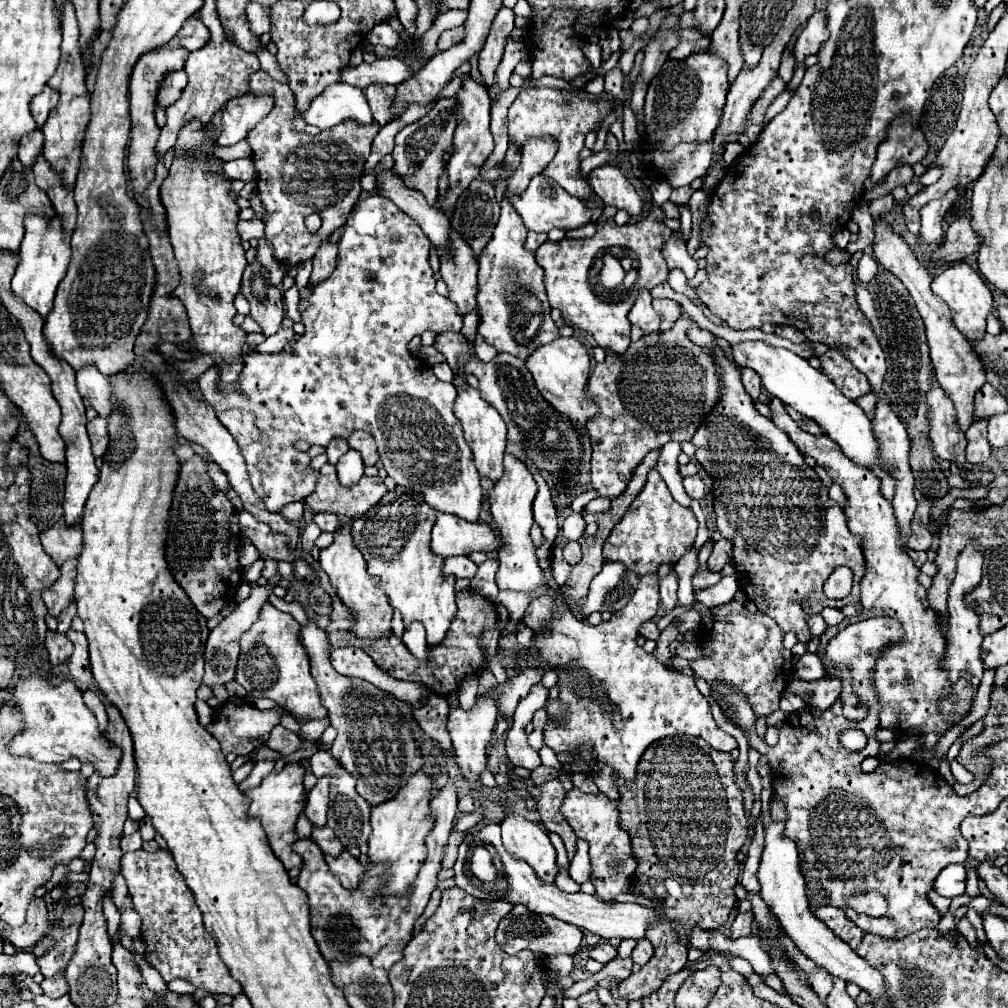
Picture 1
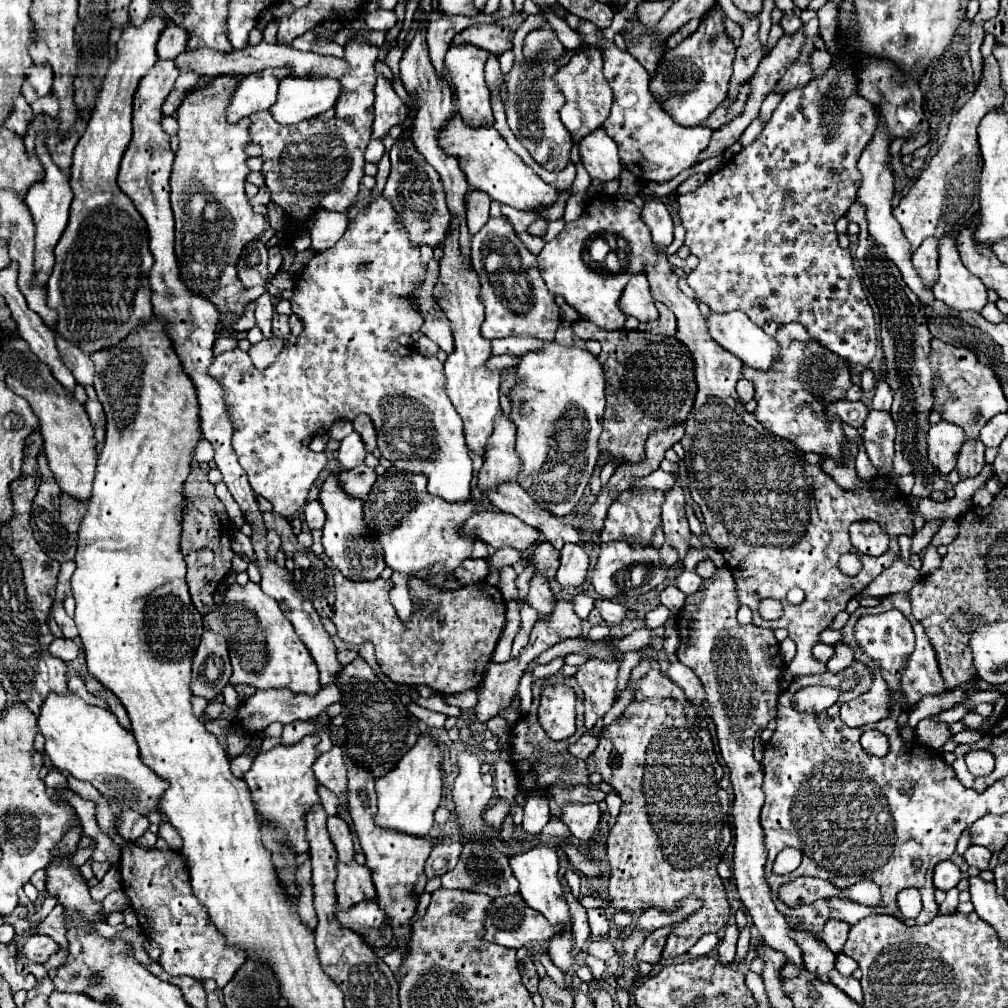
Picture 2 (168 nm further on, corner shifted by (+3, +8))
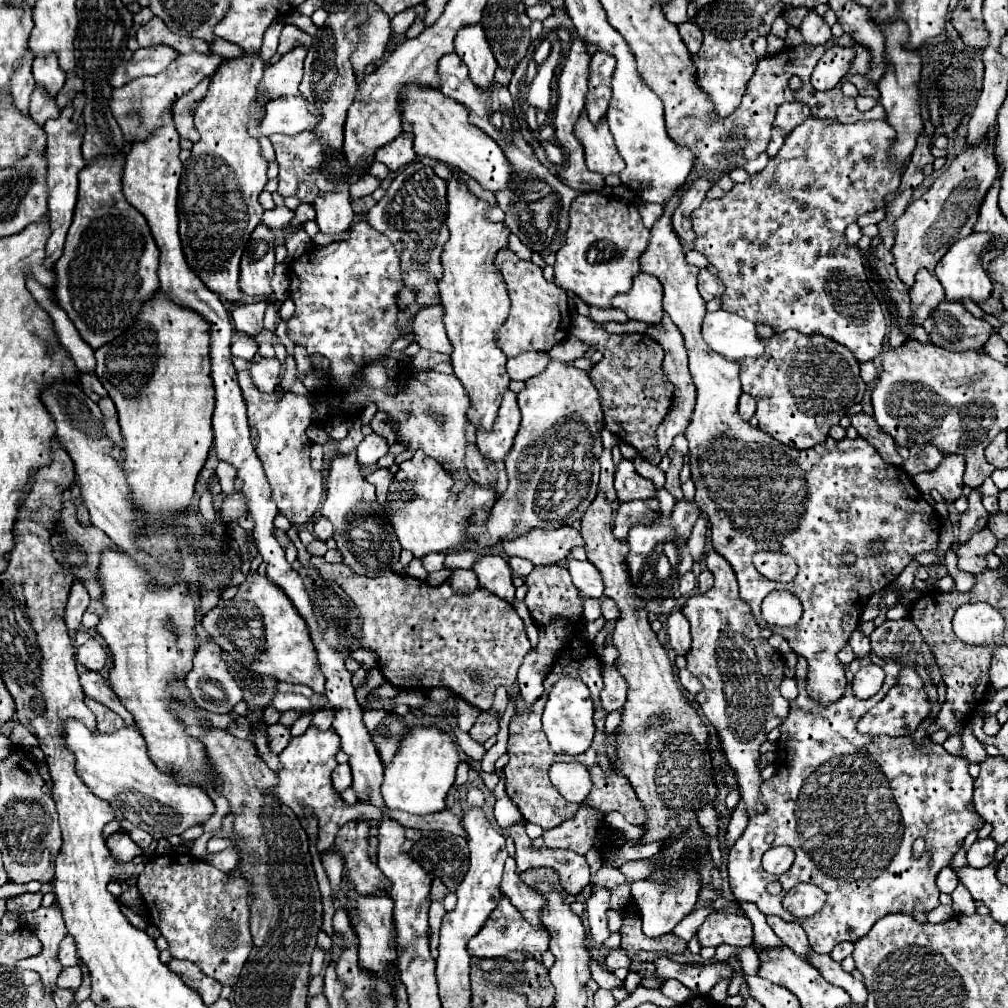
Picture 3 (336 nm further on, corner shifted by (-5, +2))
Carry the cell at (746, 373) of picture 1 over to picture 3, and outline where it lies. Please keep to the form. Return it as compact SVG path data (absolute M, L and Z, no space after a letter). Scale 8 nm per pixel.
M743 393L741 399L739 399L739 415L741 415L745 421L749 421L749 419L755 415L755 407L757 407L755 397L749 395L749 393Z

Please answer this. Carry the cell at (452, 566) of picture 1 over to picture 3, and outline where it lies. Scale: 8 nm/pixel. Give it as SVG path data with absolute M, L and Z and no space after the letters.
M435 553L435 555L427 555L427 559L423 561L423 567L431 573L431 571L437 571L441 567L445 567L445 555L441 553Z

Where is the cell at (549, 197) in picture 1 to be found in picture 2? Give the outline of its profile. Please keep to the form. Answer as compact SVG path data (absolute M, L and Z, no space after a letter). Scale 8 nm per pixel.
M455 115L451 117L451 121L447 121L447 125L443 125L443 133L439 133L439 145L443 145L443 149L447 149L451 157L459 157L461 169L467 175L467 181L471 187L485 191L491 199L499 203L507 203L515 209L529 211L541 205L551 207L559 197L551 185L541 181L521 161L521 157L507 147L505 139L499 135L495 127L489 127L489 125L471 127L471 125L465 125L459 115Z

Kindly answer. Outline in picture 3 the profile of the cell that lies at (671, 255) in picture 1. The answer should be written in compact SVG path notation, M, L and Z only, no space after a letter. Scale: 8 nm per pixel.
M645 203L645 205L639 205L639 211L641 211L641 217L643 217L643 223L647 229L651 229L655 225L655 221L663 215L663 205L655 205L655 203Z

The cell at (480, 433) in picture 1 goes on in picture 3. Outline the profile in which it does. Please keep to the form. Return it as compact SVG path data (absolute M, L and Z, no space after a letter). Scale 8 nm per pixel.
M455 175L447 183L447 199L447 227L451 237L441 255L443 279L439 281L441 305L445 309L443 323L453 343L453 373L461 379L463 387L471 397L471 409L467 411L469 423L475 429L491 431L497 419L497 411L501 407L503 393L509 389L511 383L505 371L507 357L495 345L495 331L507 319L509 299L507 289L503 287L503 279L499 279L499 271L495 271L493 267L495 251L499 251L499 247L507 247L509 229L503 223L487 221L485 209L489 207L489 203L477 199Z

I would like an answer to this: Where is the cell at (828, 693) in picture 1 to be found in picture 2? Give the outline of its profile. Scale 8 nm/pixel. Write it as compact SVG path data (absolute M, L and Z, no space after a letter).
M839 641L839 643L835 645L835 655L833 655L833 659L827 663L827 669L833 671L833 673L839 673L839 671L843 671L845 667L849 667L851 663L853 663L853 649L851 649L847 643Z

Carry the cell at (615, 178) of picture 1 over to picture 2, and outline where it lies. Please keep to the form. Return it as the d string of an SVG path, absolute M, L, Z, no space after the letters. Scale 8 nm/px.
M603 127L579 141L579 155L591 179L599 179L603 183L619 179L621 161L617 155L617 143L605 133Z

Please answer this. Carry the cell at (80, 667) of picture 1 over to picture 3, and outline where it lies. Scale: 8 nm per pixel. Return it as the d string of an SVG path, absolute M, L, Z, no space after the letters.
M73 583L71 587L71 593L69 593L69 601L67 601L67 607L65 607L65 625L69 629L71 635L75 635L79 629L81 629L81 615L85 613L89 605L89 593L87 589L83 587L83 583Z

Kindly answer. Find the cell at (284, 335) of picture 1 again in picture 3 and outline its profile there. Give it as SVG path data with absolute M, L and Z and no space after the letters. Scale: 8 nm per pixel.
M261 357L259 361L255 361L255 365L251 367L251 375L253 375L253 383L265 391L271 393L275 391L277 383L279 383L279 371L281 371L281 361L277 357Z

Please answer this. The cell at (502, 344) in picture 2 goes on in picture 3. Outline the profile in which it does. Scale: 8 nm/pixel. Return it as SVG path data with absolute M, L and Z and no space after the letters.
M567 335L567 339L563 339L563 343L557 343L551 351L547 351L547 355L549 355L551 359L571 363L571 361L575 361L577 357L583 357L587 349L589 349L589 345L579 343L579 339L575 339L573 335Z

